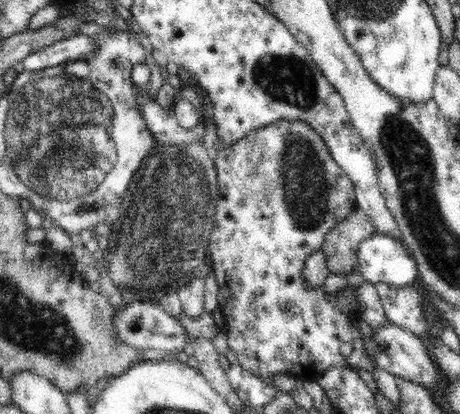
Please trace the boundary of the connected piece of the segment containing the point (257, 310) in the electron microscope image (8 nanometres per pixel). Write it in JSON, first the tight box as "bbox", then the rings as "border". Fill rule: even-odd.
{"bbox":[208,119,376,386],"border":[[[287,119],[274,121],[274,123],[264,126],[262,129],[248,131],[244,137],[240,137],[232,145],[224,146],[224,150],[220,151],[218,157],[215,158],[215,168],[217,182],[220,185],[220,201],[217,201],[216,204],[215,228],[211,233],[208,253],[211,257],[211,269],[215,274],[218,285],[217,301],[225,317],[227,342],[230,349],[236,354],[237,364],[244,370],[253,373],[255,378],[260,379],[268,386],[273,386],[275,376],[282,375],[290,375],[303,382],[315,381],[322,373],[328,371],[332,365],[346,365],[356,369],[365,368],[368,372],[374,370],[376,366],[373,364],[372,357],[369,357],[368,353],[365,352],[364,342],[361,339],[363,334],[358,330],[358,322],[363,319],[360,316],[360,308],[356,307],[357,287],[346,285],[343,289],[331,295],[330,298],[326,295],[323,286],[310,288],[304,280],[304,273],[302,272],[304,271],[304,261],[308,259],[308,256],[321,249],[328,232],[357,206],[354,184],[334,161],[323,137],[320,137],[315,129],[312,129],[310,125],[303,121],[288,121]],[[342,343],[348,343],[352,347],[352,353],[348,357],[344,357],[342,351],[340,351]]]}

